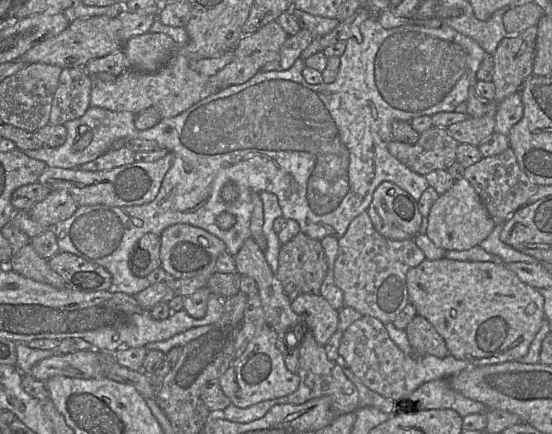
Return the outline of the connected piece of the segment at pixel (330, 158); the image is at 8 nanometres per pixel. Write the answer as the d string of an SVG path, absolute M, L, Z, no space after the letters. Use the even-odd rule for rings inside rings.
M371 16L360 25L359 32L362 41L355 36L347 40L337 77L332 83L307 83L302 74L305 60L299 57L288 70L261 70L247 82L219 90L183 113L162 118L145 130L135 127L136 115L131 112L90 106L83 116L63 124L67 137L62 145L23 151L28 157L41 160L50 167L76 169L108 151L118 140L141 138L156 141L160 149L166 149L173 156L159 192L151 202L132 206L83 205L69 218L56 223L52 230L59 251L75 254L104 267L112 275L108 291L134 296L150 285L146 277L134 275L129 267L131 251L143 235L160 235L173 224L185 223L217 236L225 243L228 253L234 256L245 240L252 237L253 193L268 191L275 194L283 217L296 220L300 231L318 240L328 235L339 239L350 222L368 209L376 187L383 181L395 183L418 201L430 185L425 175L412 171L388 151L387 144L393 139L392 123L396 120L410 122L415 117L439 112L454 112L460 103L466 102L469 87L476 85L476 73L486 52L476 41L445 23L438 28L408 24L385 29L376 16ZM228 182L236 184L239 190L238 198L232 202L221 197L221 189ZM223 212L236 217L236 223L228 230L221 229L216 223L217 216Z

